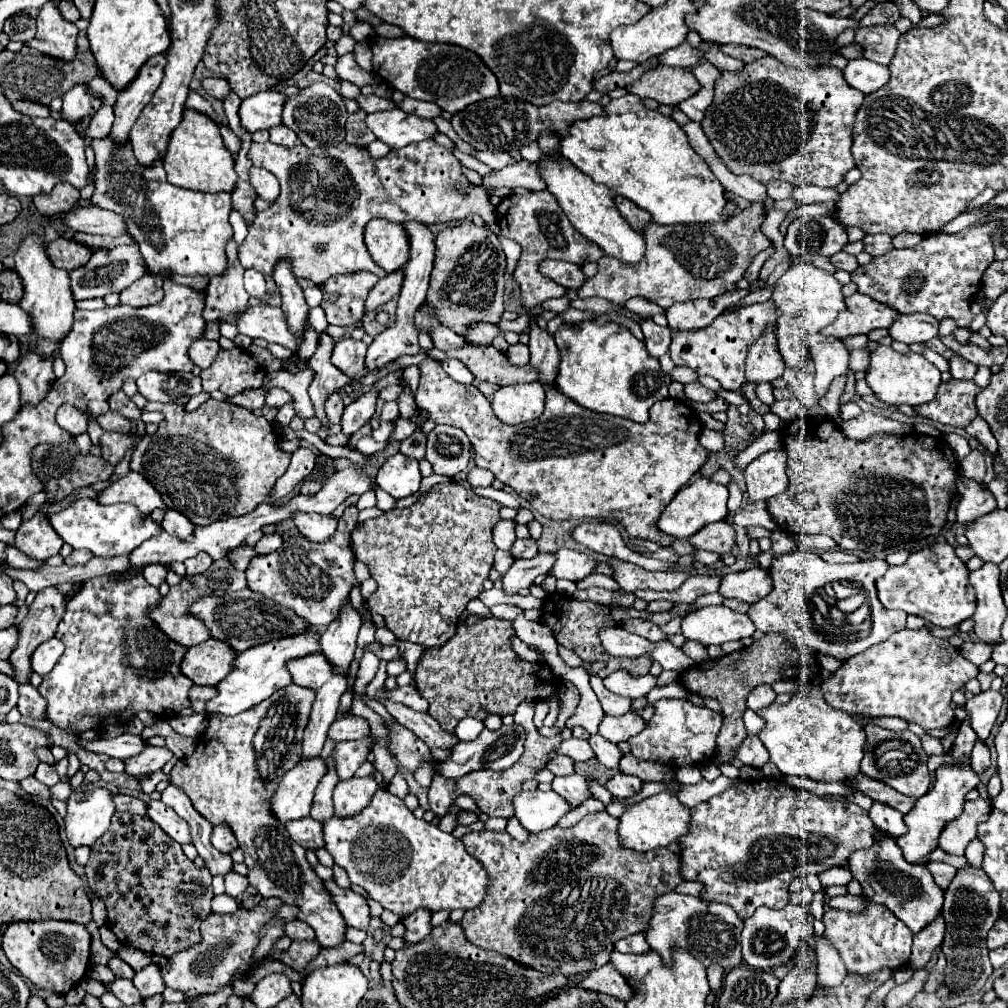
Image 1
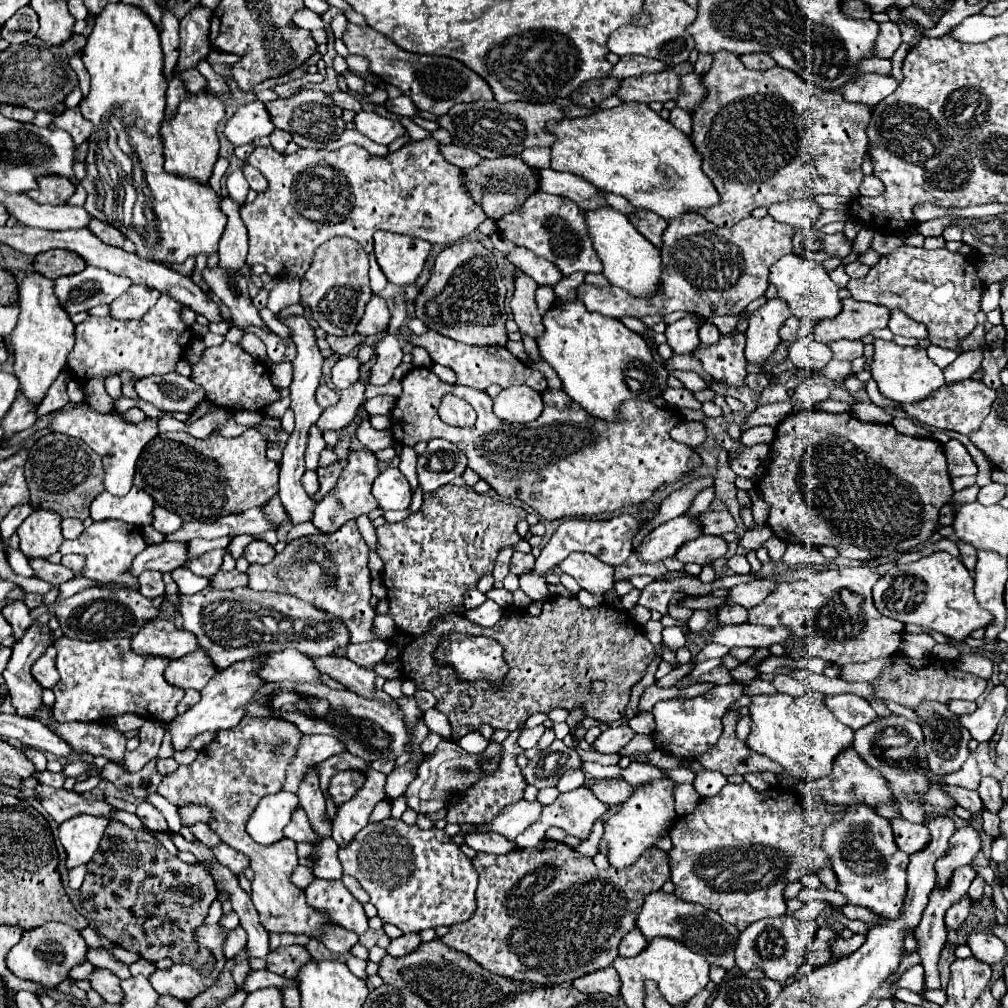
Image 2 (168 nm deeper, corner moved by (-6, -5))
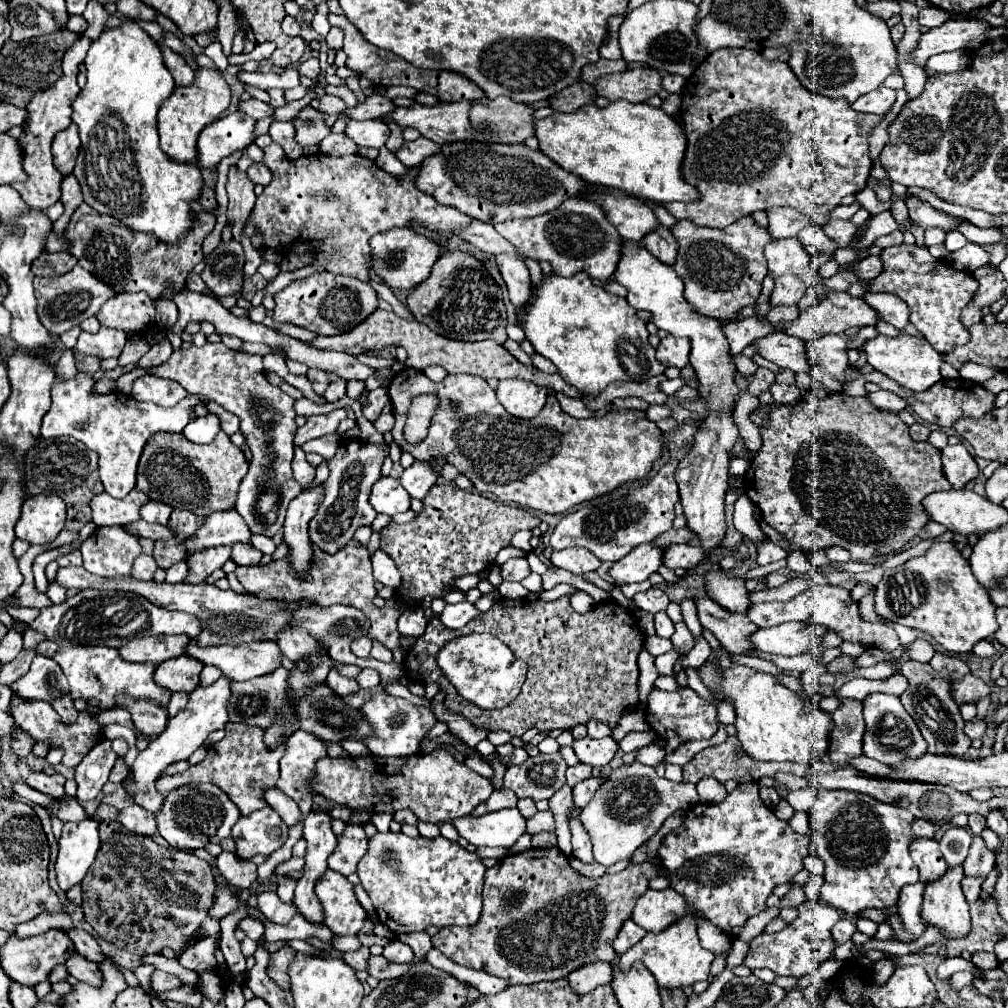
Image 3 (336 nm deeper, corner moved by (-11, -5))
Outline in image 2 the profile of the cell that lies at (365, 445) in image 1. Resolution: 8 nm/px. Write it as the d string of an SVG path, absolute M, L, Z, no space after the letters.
M363 420L363 422L357 426L355 432L357 432L357 440L359 440L365 448L369 448L369 450L373 450L373 452L383 450L383 448L389 448L389 446L395 446L391 434L389 434L387 430L375 430L375 428L371 428L369 420Z

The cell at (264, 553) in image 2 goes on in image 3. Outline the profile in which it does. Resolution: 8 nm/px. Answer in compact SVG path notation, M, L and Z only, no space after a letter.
M238 542L238 544L232 546L232 560L238 566L254 566L254 564L260 564L262 556L264 554L260 550L256 550L254 546L250 546L250 544Z

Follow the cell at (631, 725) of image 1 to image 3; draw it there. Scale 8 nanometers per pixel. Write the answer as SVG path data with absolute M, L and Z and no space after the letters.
M586 736L582 740L574 740L572 748L584 764L606 766L618 752L618 742L612 736L606 736L600 740L592 740Z

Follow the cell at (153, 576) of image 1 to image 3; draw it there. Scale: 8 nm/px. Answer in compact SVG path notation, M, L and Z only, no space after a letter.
M142 554L140 558L136 558L134 568L132 568L132 576L138 580L154 580L154 574L158 570L158 564L154 562L152 556Z

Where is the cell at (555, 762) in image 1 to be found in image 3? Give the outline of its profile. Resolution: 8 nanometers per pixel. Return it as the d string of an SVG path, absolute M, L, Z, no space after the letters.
M578 764L578 766L568 768L568 770L566 770L566 780L568 780L568 786L572 788L574 784L578 784L578 782L582 782L582 780L590 778L590 772L592 772L592 768L590 768L588 764Z

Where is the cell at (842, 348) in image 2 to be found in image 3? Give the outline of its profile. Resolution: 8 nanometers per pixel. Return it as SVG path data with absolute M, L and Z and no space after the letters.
M828 334L826 338L808 342L808 358L816 368L824 368L836 380L844 382L844 370L848 368L846 336Z

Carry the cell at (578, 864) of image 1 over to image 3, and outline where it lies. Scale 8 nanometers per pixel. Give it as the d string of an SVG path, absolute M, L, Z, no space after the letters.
M530 848L526 852L520 852L520 854L510 854L502 860L496 862L496 866L488 868L486 870L486 880L484 880L484 908L482 908L482 914L480 914L480 920L474 924L474 926L466 926L466 928L460 928L460 926L448 926L448 928L442 928L436 936L432 936L432 946L438 948L444 956L448 956L452 962L456 964L462 964L466 968L474 968L474 970L484 970L492 976L498 976L498 978L504 978L510 986L516 986L516 984L536 984L536 982L544 982L544 980L560 980L560 978L566 978L566 974L570 974L570 970L578 970L578 966L586 966L590 962L614 962L616 960L616 952L612 948L612 942L614 938L618 936L618 930L622 928L622 922L626 922L626 918L632 916L632 910L634 910L634 902L650 888L650 880L652 878L658 878L660 876L660 864L654 864L654 862L642 862L642 864L628 864L626 870L618 872L618 874L604 874L600 878L586 878L582 876L578 870L574 870L570 864L568 864L568 858L564 856L562 850L558 848L544 848L544 850L538 850L538 848Z

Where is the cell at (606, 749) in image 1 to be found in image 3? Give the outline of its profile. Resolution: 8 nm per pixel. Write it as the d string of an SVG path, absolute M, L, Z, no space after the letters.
M590 720L590 722L586 724L586 728L588 728L588 736L590 736L590 738L604 738L604 736L610 734L610 728L608 728L606 724L598 722L598 720Z

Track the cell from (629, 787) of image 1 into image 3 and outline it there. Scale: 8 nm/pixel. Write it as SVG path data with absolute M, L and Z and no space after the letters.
M588 778L588 780L582 780L580 784L576 784L572 788L572 794L574 794L574 804L576 806L586 806L590 802L590 798L594 798L594 790L598 790L598 786L602 786L602 778Z

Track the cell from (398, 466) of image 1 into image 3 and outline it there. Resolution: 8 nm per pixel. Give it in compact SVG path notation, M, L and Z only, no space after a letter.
M384 476L372 486L370 494L370 504L380 512L380 514L398 514L406 512L410 508L410 494L406 494L404 486L398 482L398 478Z

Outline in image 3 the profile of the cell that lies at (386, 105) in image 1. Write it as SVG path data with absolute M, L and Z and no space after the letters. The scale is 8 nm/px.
M326 94L326 96L322 96L322 98L312 100L312 102L310 102L310 106L314 106L314 108L318 108L318 110L326 112L326 114L332 118L332 122L336 120L336 116L338 116L342 110L346 110L344 100L342 100L342 98L338 98L338 96L330 96L330 94Z

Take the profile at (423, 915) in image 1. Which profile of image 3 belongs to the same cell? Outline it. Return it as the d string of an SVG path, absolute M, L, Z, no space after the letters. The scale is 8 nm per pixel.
M390 940L384 948L384 956L390 960L390 962L398 962L398 964L404 964L404 962L412 962L414 960L414 952L408 944L400 942L400 940Z

